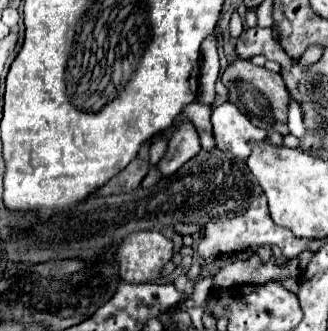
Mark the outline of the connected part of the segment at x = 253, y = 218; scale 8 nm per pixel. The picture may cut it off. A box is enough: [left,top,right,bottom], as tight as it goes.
[198,196,308,260]

